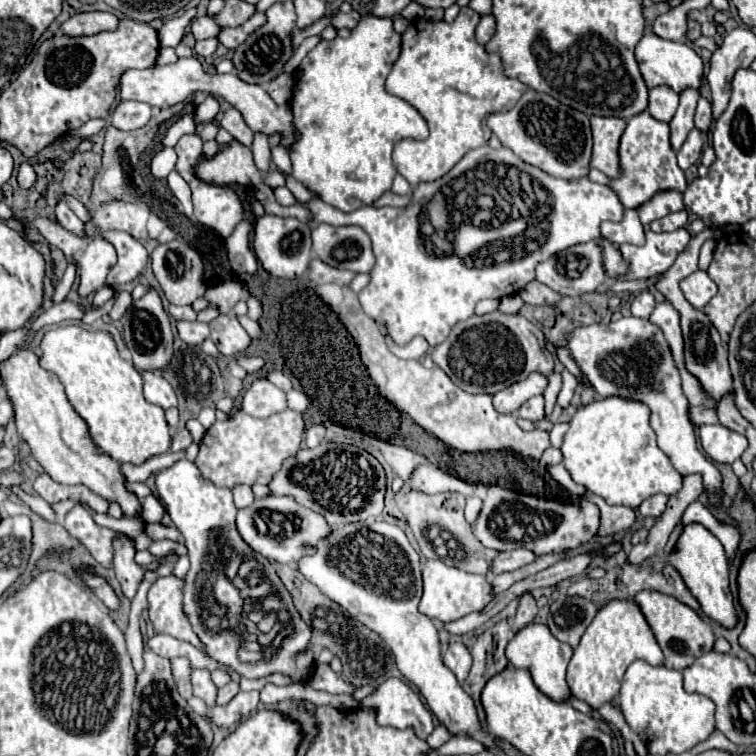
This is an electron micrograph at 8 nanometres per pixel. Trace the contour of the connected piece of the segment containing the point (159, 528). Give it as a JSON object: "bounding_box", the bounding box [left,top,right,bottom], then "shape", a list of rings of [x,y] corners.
{"bounding_box":[146,524,184,544],"shape":[[[148,524],[146,526],[146,534],[152,538],[152,540],[162,540],[162,538],[170,538],[170,540],[176,540],[180,544],[184,544],[184,536],[172,526],[172,528],[164,528],[162,524]]]}

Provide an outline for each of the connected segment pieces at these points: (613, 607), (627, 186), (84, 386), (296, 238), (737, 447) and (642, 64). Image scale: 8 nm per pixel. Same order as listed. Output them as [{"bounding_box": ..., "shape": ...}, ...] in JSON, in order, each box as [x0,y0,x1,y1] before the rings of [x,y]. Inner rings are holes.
[{"bounding_box":[566,600,664,708],"shape":[[[614,600],[598,610],[592,624],[586,628],[578,648],[574,650],[566,672],[570,692],[576,698],[584,700],[588,706],[600,708],[602,704],[612,702],[618,696],[622,676],[634,660],[646,660],[652,666],[660,666],[664,664],[664,654],[638,604],[632,600]]]},{"bounding_box":[608,112,688,208],"shape":[[[642,112],[642,116],[632,116],[628,120],[628,126],[620,138],[618,158],[620,158],[620,176],[610,178],[608,188],[618,194],[624,208],[638,208],[644,202],[652,200],[652,196],[658,192],[664,190],[684,192],[688,186],[686,174],[676,164],[676,152],[670,146],[668,122],[660,122],[652,118],[648,112]]]},{"bounding_box":[40,324,170,464],"shape":[[[78,324],[58,326],[44,334],[40,350],[40,366],[54,372],[66,386],[66,396],[88,424],[88,434],[98,450],[118,462],[132,464],[146,460],[146,456],[168,452],[170,432],[164,410],[146,402],[140,372],[132,362],[120,358],[110,332],[90,332]]]},{"bounding_box":[252,216,312,278],"shape":[[[262,216],[254,226],[252,248],[262,268],[278,278],[296,278],[306,276],[306,268],[310,266],[312,248],[310,248],[310,228],[296,218],[280,218],[280,216]]]},{"bounding_box":[700,424,748,464],"shape":[[[722,424],[700,426],[700,442],[704,452],[718,464],[732,464],[748,448],[748,440],[742,434],[732,432]]]},{"bounding_box":[636,32,702,92],"shape":[[[654,32],[644,34],[640,38],[640,42],[636,44],[636,60],[646,86],[654,88],[658,84],[666,84],[670,88],[674,88],[676,92],[682,92],[682,88],[700,88],[700,78],[702,78],[702,60],[698,58],[698,54],[686,46],[684,42],[670,42],[664,40],[660,36],[656,36]]]}]

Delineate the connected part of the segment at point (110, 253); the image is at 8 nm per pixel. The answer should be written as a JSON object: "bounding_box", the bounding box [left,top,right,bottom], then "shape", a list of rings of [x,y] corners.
{"bounding_box":[80,236,116,296],"shape":[[[102,236],[88,238],[88,244],[80,256],[80,294],[88,296],[102,288],[114,264],[116,264],[114,246]]]}

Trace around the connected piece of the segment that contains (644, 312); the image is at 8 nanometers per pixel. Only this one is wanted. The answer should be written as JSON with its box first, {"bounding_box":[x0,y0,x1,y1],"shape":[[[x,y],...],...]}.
{"bounding_box":[632,290,656,318],"shape":[[[644,290],[632,300],[632,314],[638,318],[648,318],[652,314],[654,306],[656,306],[654,294],[650,290]]]}

